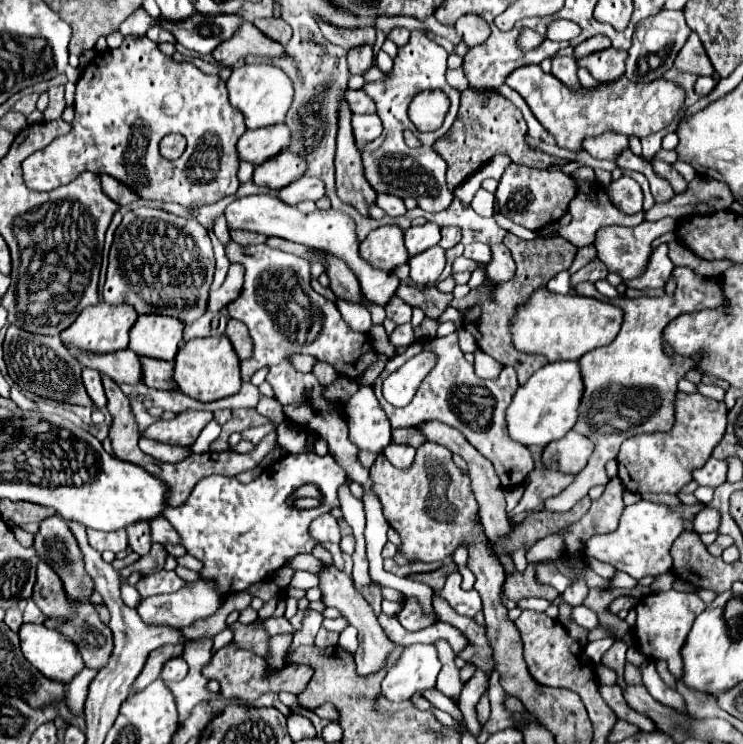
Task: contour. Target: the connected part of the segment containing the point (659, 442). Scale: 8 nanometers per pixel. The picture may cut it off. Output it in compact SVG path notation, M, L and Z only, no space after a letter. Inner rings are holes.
M675 393L675 425L669 433L635 435L627 439L617 455L619 479L633 493L677 493L691 481L691 471L703 467L713 447L721 441L727 425L727 407L701 393Z

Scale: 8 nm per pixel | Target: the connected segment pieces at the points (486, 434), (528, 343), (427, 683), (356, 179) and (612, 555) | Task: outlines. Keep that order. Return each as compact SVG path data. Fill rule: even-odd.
M451 333L447 337L427 339L427 341L415 341L401 355L387 361L385 369L375 379L373 387L375 387L375 395L379 399L379 405L381 405L381 409L385 411L385 415L387 415L387 419L391 423L391 429L413 427L413 425L425 423L425 421L441 421L441 423L445 423L449 427L459 429L465 435L465 439L485 459L489 459L493 463L503 487L519 485L527 477L527 473L533 469L533 459L531 459L531 453L527 451L527 447L521 447L519 443L511 443L511 439L509 439L509 435L505 431L505 409L511 403L511 397L515 395L515 391L519 387L513 367L505 367L501 371L501 375L497 379L493 379L493 381L479 379L475 375L475 371L473 371L473 365L465 361L463 351L457 345L457 333ZM421 351L437 353L439 361L437 361L435 369L423 379L423 383L421 383L419 391L415 393L413 401L407 407L393 407L381 395L383 379L389 373L397 371L405 361L409 361L413 355L417 355Z
M543 287L513 317L513 345L521 353L543 355L547 361L579 361L587 351L609 345L619 333L621 319L621 309L611 303L581 295L553 295Z
M409 645L381 683L381 695L389 701L407 701L415 691L435 687L441 661L433 645Z
M341 99L339 103L339 117L337 117L335 181L337 181L335 187L337 187L339 199L347 205L353 205L363 217L371 217L369 207L375 205L377 193L361 173L361 153L355 145L351 111L345 99Z
M637 501L635 505L629 505L623 509L623 515L619 519L619 527L613 533L607 535L593 535L587 539L583 553L587 557L595 557L599 561L605 561L613 565L615 569L621 569L629 573L635 579L641 579L645 575L659 575L671 569L671 555L669 549L677 535L683 529L693 527L693 517L701 511L701 507L679 507L679 509L667 509L665 505L655 505L651 501Z

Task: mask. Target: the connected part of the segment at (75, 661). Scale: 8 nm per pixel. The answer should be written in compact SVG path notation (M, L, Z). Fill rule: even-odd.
M25 623L19 639L25 659L53 681L69 683L85 667L77 647L63 633L47 629L45 625Z

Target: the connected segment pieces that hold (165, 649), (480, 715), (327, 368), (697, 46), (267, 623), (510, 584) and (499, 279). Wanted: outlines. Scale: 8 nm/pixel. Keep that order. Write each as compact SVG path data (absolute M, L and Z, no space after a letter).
M163 645L159 649L151 651L151 655L149 655L145 667L143 667L143 671L139 673L139 677L133 683L133 691L143 691L149 683L153 683L159 677L161 667L167 661L167 657L175 657L175 655L181 655L181 653L183 653L181 645Z
M489 691L481 695L481 701L477 703L477 719L483 725L489 719Z
M317 361L315 367L313 367L313 375L317 377L317 381L319 381L321 385L329 385L329 383L333 383L333 379L337 377L337 371L335 371L331 365Z
M695 33L689 35L687 43L679 51L679 55L675 59L675 67L683 73L693 73L693 75L713 75L715 73L709 57Z
M267 617L267 619L255 619L253 621L253 625L255 623L259 623L259 625L263 625L263 629L269 633L269 635L277 635L277 631L295 631L291 625L289 625L289 621L285 619L285 617Z
M529 563L525 571L513 571L507 575L503 595L519 601L519 597L543 597L553 601L559 593L551 585L537 583L537 563Z
M503 243L493 245L491 251L493 251L493 259L487 265L489 279L493 283L505 283L505 281L509 281L515 275L515 263L513 263L511 251Z

